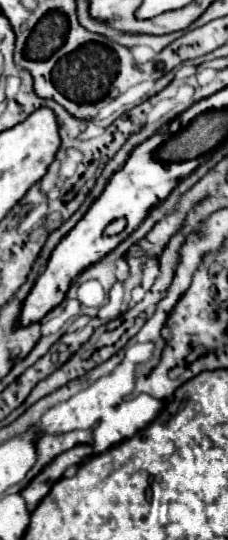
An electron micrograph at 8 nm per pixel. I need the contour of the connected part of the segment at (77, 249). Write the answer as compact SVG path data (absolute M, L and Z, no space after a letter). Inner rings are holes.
M164 124L158 133L150 136L148 140L144 140L142 144L138 144L130 152L124 166L110 176L104 192L92 202L92 206L78 220L78 224L58 242L52 256L48 258L44 272L38 276L36 284L28 292L26 300L22 302L22 310L18 314L18 326L30 326L34 322L40 322L52 308L56 308L64 300L70 280L74 280L84 268L88 268L90 264L104 258L110 250L114 250L114 246L118 246L126 236L130 236L134 232L134 226L138 226L138 222L142 222L142 218L146 218L146 210L150 210L150 206L156 206L158 202L162 202L162 198L166 198L170 194L170 190L178 184L178 180L182 180L186 174L190 174L194 168L198 168L202 162L206 161L207 156L202 156L178 162L178 164L164 164L160 160L150 158L150 150L154 150L154 146L161 146L169 138L168 126L170 124ZM118 218L128 220L128 226L124 228L124 232L120 232L118 236L104 238L102 236L104 228L112 220L118 220Z

